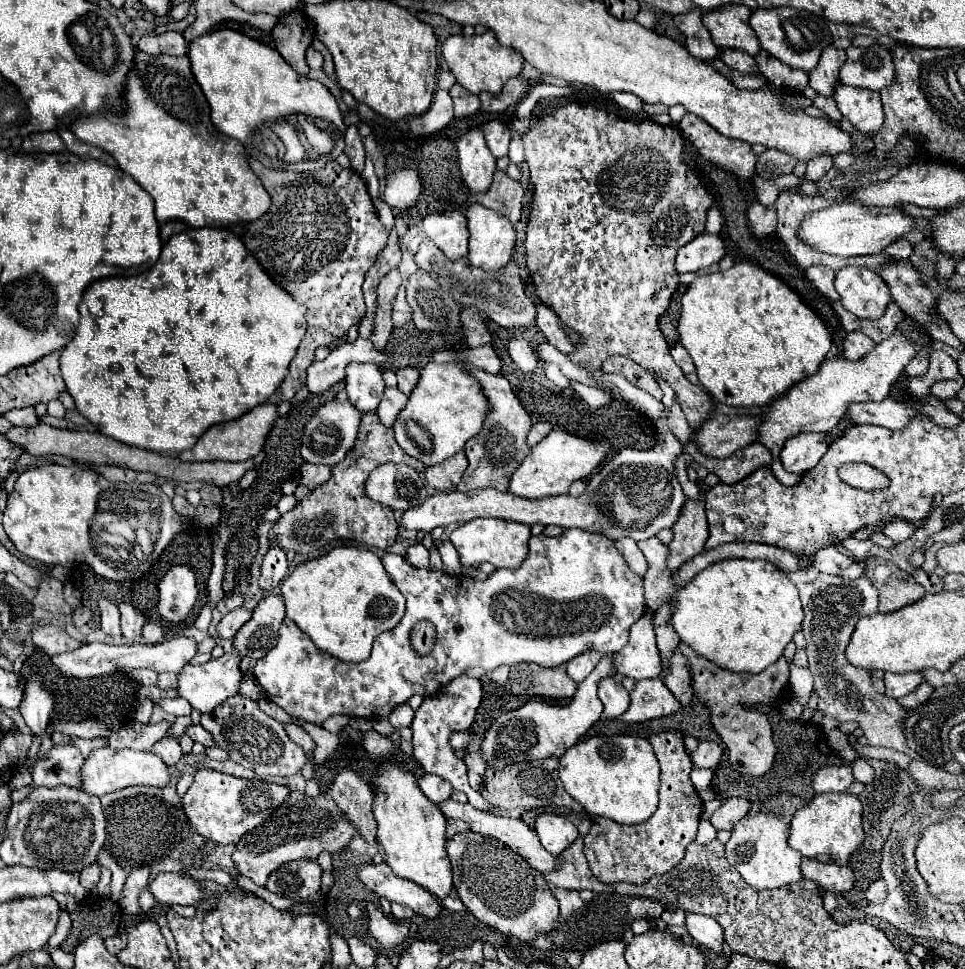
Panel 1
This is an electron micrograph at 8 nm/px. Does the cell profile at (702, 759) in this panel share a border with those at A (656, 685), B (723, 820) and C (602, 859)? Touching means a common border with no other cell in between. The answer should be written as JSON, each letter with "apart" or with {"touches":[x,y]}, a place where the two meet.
{"A":"apart","B":"apart","C":{"touches":[690,761]}}

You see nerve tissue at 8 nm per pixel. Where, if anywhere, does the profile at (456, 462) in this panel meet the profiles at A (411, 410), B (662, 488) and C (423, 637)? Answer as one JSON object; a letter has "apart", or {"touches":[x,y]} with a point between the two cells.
{"A":{"touches":[446,459]},"B":{"touches":[441,491]},"C":"apart"}

